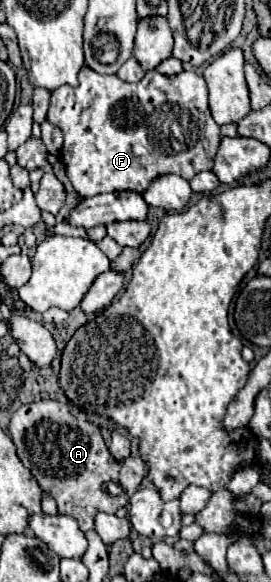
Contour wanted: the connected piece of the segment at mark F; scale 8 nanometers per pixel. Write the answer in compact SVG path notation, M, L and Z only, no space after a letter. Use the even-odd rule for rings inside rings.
M84 66L78 72L78 82L76 88L62 86L52 92L46 120L64 134L60 162L66 166L66 176L82 198L122 190L142 194L158 176L178 174L190 180L202 170L212 170L220 146L220 126L208 110L208 86L196 72L184 70L176 76L164 76L156 70L148 70L140 82L130 84L118 76L104 76Z

